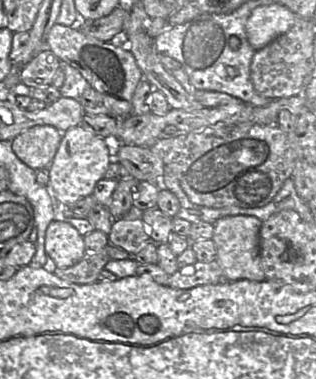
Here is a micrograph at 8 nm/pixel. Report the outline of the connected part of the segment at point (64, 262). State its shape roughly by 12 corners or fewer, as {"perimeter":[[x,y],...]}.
{"perimeter":[[61,215],[46,230],[45,252],[58,268],[85,255],[84,237]]}

